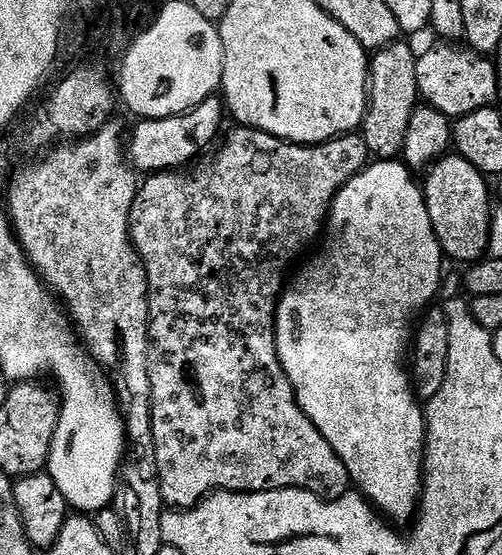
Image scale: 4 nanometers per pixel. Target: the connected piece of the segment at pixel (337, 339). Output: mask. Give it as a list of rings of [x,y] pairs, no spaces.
[[[379,159],[362,169],[346,187],[338,193],[331,204],[331,211],[325,226],[327,249],[323,249],[299,274],[295,282],[284,288],[283,296],[275,312],[275,342],[279,362],[283,364],[285,375],[295,392],[301,411],[307,416],[310,428],[315,428],[324,437],[326,448],[332,449],[335,456],[345,463],[347,474],[351,477],[351,485],[362,493],[384,518],[395,521],[410,522],[413,512],[421,499],[423,487],[423,447],[427,440],[425,413],[420,402],[413,394],[409,373],[405,368],[405,354],[413,337],[413,326],[417,318],[432,304],[435,292],[439,289],[439,280],[443,277],[445,258],[443,248],[439,245],[437,235],[433,231],[433,223],[429,219],[427,201],[423,197],[420,182],[415,182],[412,170],[408,169],[399,159]]]

